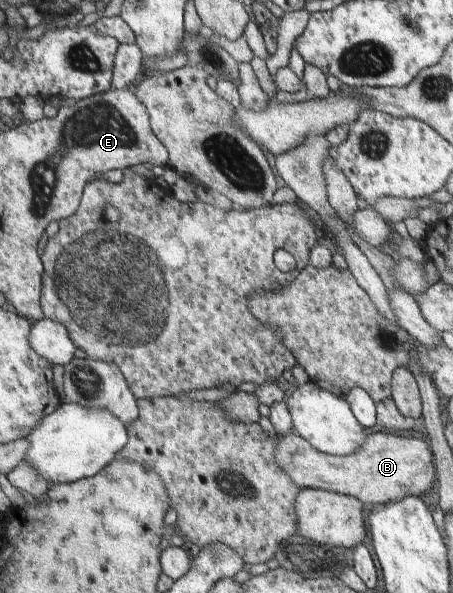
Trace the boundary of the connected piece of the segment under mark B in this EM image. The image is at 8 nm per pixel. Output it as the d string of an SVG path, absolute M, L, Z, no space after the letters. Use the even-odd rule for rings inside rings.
M296 432L282 436L277 442L277 464L303 489L323 489L347 494L367 506L387 504L404 496L430 497L431 484L436 479L433 454L427 440L375 432L365 436L365 442L348 455L333 455L317 450L309 440Z

